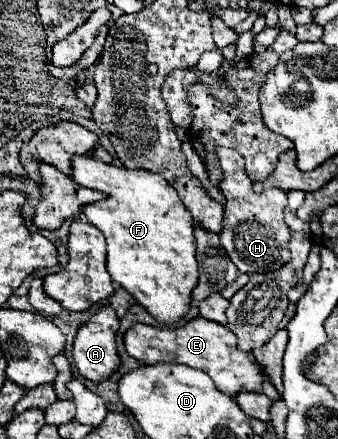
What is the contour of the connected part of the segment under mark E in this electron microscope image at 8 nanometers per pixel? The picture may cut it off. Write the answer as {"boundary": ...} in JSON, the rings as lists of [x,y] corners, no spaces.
{"boundary":[[[201,316],[189,320],[181,328],[155,328],[155,326],[135,324],[125,334],[125,348],[129,356],[137,358],[143,364],[159,364],[159,362],[185,364],[203,370],[211,376],[215,386],[229,396],[237,396],[239,392],[263,392],[265,372],[257,368],[253,356],[249,358],[247,352],[237,348],[237,338],[227,326],[209,322]]]}

